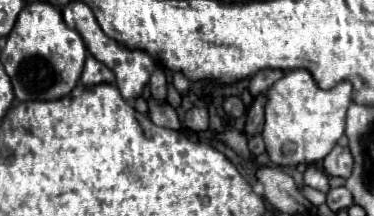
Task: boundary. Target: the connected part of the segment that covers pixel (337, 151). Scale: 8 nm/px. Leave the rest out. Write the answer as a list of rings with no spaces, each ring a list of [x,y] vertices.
[[[336,145],[324,157],[324,171],[328,175],[332,175],[332,177],[344,177],[344,179],[348,179],[348,175],[352,173],[352,165],[354,165],[354,157],[352,157],[348,147]]]

